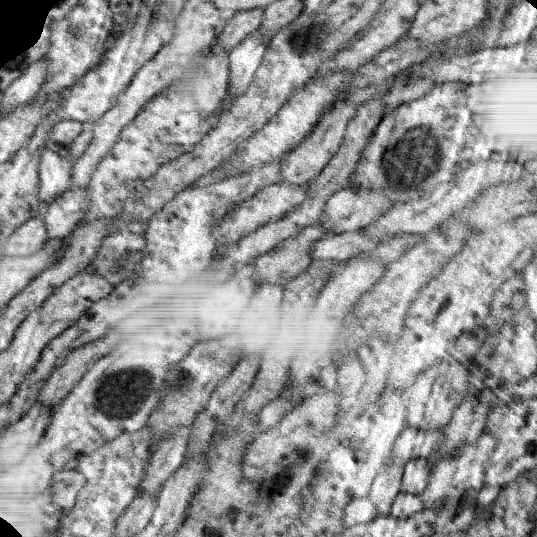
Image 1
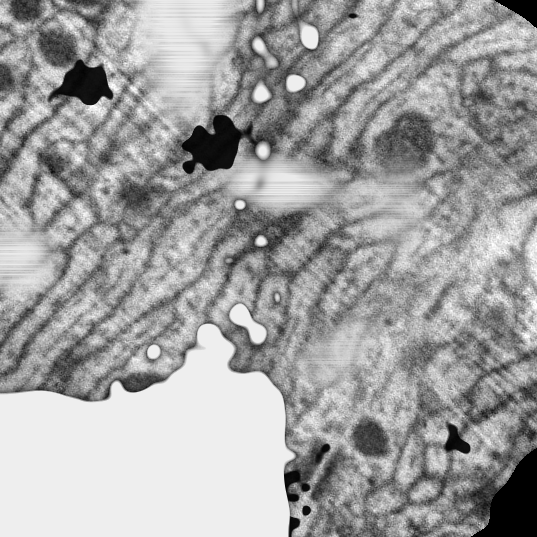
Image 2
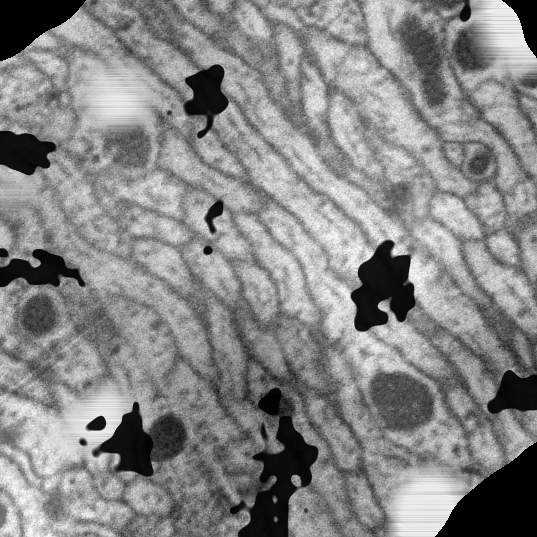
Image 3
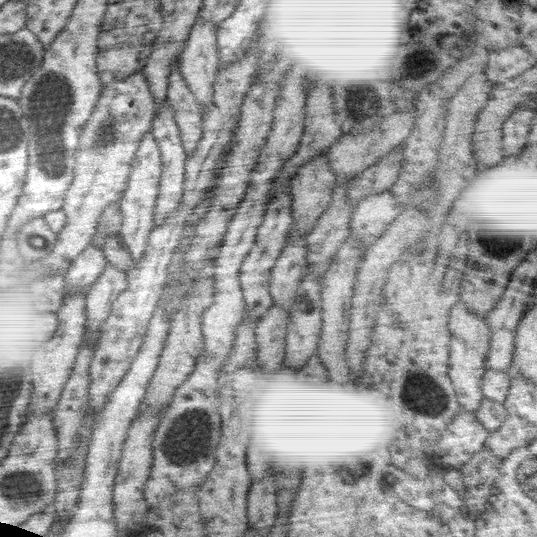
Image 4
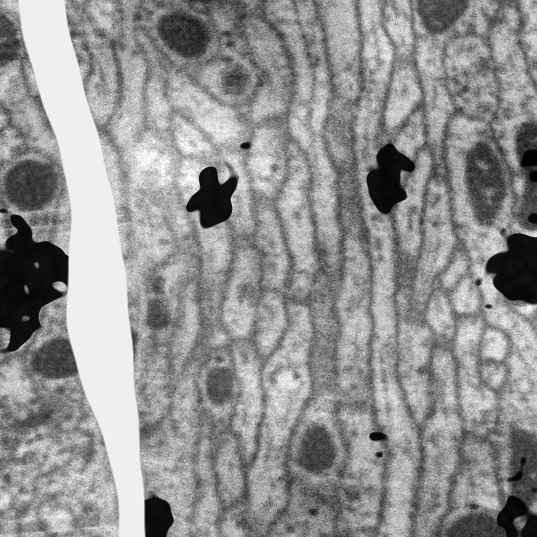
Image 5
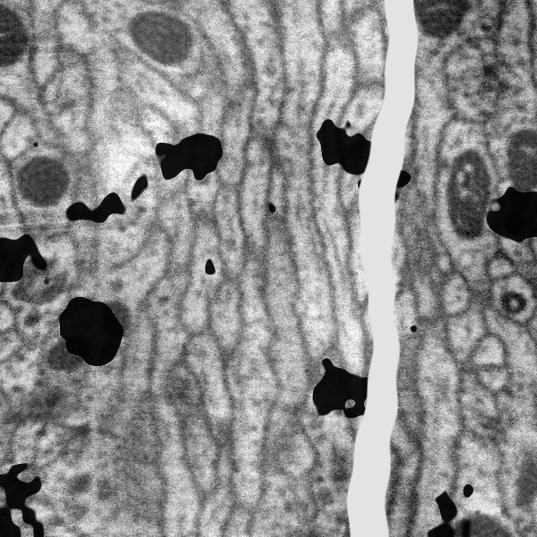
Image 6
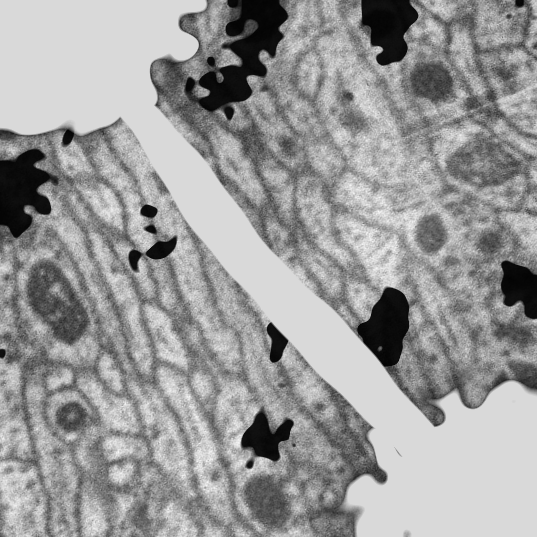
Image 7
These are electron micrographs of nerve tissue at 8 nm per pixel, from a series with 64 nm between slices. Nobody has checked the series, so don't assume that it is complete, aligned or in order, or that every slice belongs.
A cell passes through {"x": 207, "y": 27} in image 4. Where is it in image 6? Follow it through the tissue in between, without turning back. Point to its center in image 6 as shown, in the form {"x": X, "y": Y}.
{"x": 367, "y": 103}

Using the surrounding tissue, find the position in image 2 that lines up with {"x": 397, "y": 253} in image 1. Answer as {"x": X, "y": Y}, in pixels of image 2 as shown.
{"x": 396, "y": 244}

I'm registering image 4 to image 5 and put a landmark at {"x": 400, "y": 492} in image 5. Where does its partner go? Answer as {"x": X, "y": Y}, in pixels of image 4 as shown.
{"x": 102, "y": 460}

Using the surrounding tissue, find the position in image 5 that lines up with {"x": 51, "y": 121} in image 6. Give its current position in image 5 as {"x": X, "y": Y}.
{"x": 41, "y": 125}

